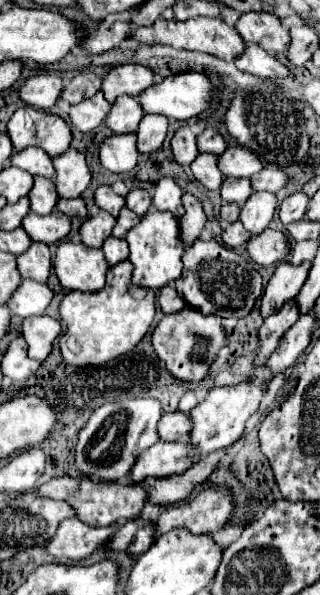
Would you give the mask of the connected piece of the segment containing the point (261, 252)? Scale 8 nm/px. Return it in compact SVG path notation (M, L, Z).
M266 228L262 234L252 236L246 242L248 256L260 266L272 266L272 264L284 260L288 250L290 250L290 246L288 246L286 236L272 228Z

